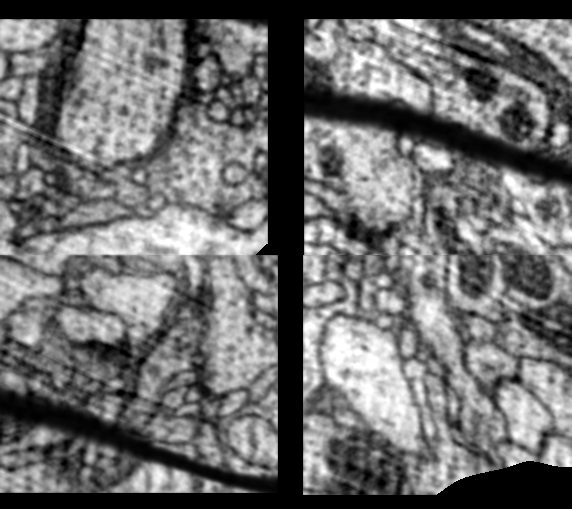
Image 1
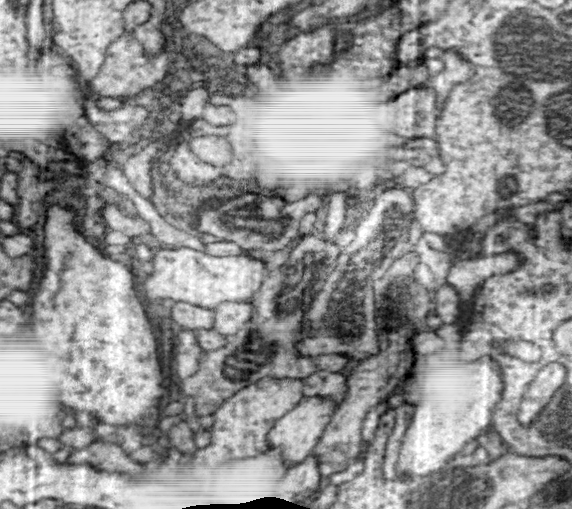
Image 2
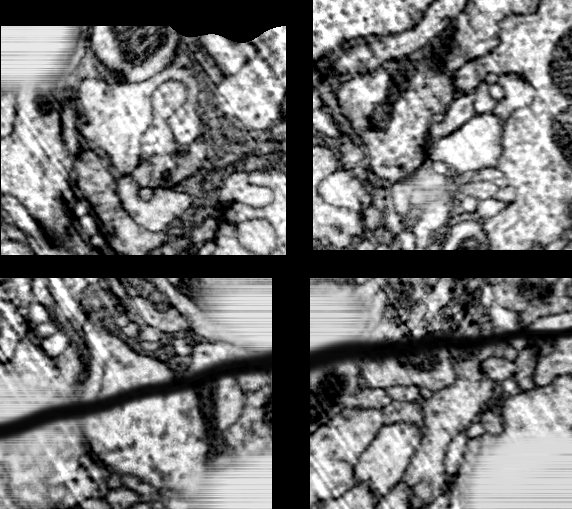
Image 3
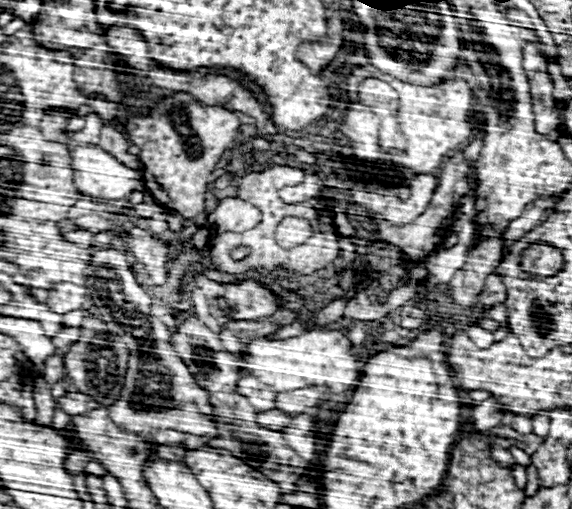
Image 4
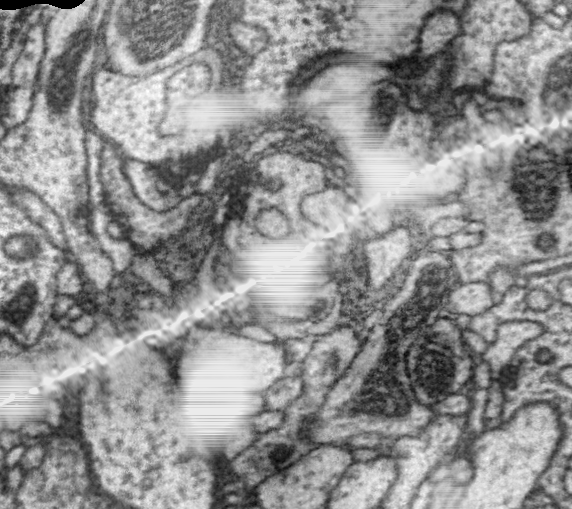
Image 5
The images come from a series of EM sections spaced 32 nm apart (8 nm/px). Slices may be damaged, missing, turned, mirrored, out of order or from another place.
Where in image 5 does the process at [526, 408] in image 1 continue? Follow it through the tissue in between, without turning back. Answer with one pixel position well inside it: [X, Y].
[362, 488]

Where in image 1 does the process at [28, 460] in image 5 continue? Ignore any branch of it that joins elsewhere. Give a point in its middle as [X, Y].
[217, 110]

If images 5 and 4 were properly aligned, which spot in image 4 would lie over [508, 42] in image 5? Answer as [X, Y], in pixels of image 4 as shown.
[57, 50]

